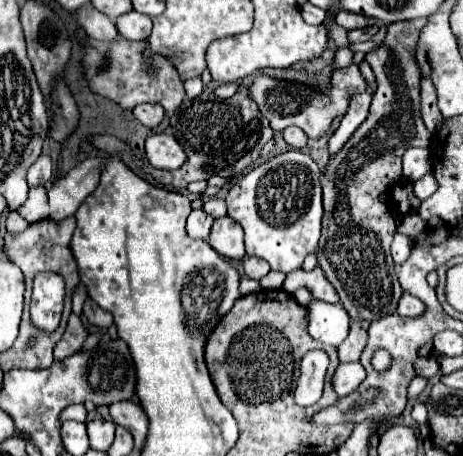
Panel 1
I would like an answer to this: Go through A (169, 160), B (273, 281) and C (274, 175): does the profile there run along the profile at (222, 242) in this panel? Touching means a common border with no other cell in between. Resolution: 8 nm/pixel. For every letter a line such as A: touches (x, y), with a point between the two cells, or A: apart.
A: apart
B: apart
C: touches (241, 229)

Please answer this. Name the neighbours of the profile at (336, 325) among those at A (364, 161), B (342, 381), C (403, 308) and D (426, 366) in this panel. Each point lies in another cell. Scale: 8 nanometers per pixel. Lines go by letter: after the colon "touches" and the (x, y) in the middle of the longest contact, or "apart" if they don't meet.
A: touches (345, 310)
B: apart
C: apart
D: apart

